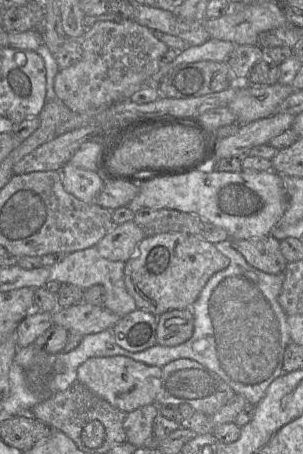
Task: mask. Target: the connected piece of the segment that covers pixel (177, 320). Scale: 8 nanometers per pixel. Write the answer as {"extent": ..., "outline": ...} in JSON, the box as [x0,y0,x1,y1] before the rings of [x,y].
{"extent":[156,309,194,346],"outline":[[[191,309],[171,310],[158,316],[156,344],[178,346],[187,342],[194,333],[194,316]]]}

